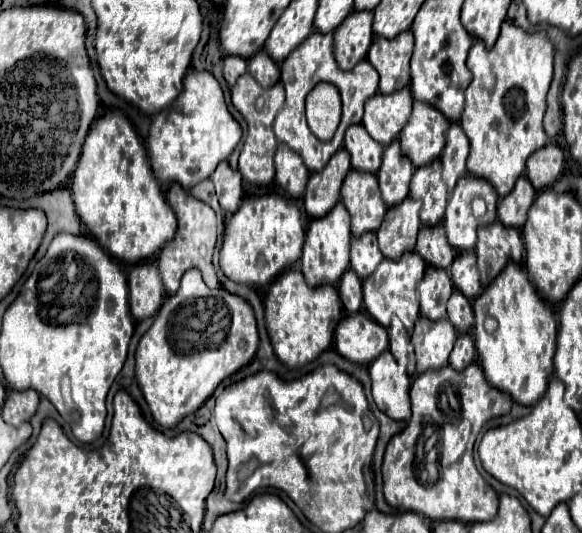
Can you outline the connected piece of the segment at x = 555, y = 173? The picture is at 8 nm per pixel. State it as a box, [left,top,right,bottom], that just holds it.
[527,143,563,191]

